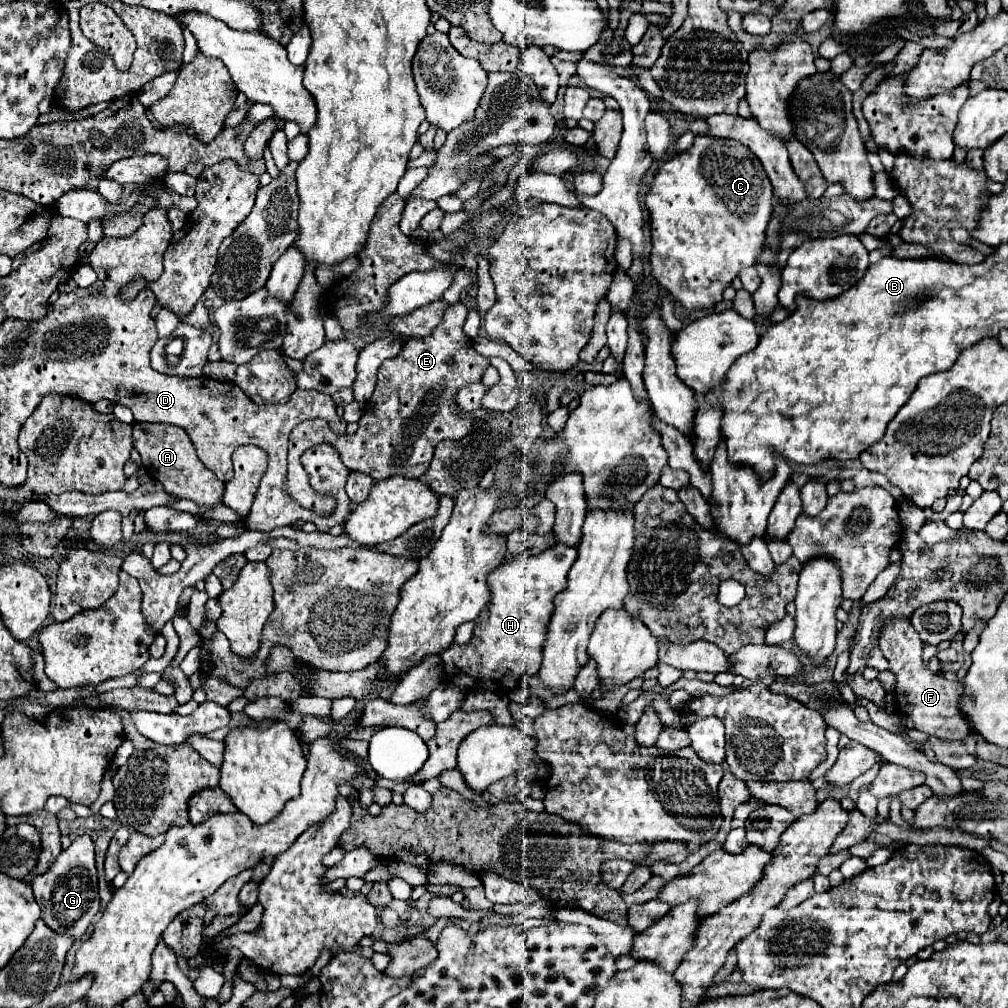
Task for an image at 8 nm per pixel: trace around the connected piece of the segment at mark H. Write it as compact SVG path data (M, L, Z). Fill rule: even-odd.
M557 544L531 558L513 558L511 562L501 564L489 576L491 600L485 612L477 618L473 638L467 644L451 644L449 650L441 654L445 680L455 686L469 686L467 690L495 690L507 692L515 689L523 676L535 676L541 666L541 646L545 642L545 624L553 614L553 598L565 588L569 566L573 566L577 558L577 550L565 544Z

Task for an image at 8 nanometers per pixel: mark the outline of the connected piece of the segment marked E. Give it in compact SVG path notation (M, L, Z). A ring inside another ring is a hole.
M457 302L445 310L443 322L433 330L429 338L409 338L395 358L385 360L377 372L377 386L365 414L359 420L355 434L336 435L325 420L313 418L301 422L289 436L289 494L307 510L315 514L332 514L336 500L330 494L319 494L311 488L309 476L301 466L301 454L317 444L331 444L343 464L351 472L363 472L373 480L385 480L389 476L421 478L433 458L433 448L441 440L463 438L473 428L473 418L461 418L455 410L453 394L459 388L479 382L489 366L489 358L475 352L471 340L463 332L467 308Z

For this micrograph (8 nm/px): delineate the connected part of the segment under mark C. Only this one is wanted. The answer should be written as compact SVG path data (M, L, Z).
M695 136L691 148L661 164L645 194L651 216L651 272L655 280L685 308L713 308L723 300L723 290L739 276L741 268L755 266L765 246L765 230L773 214L773 186L759 162L741 142Z

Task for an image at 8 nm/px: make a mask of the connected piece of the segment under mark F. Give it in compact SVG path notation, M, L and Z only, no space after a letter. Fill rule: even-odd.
M891 618L881 624L879 650L887 658L889 670L895 674L895 712L909 716L915 724L915 730L921 730L929 736L961 740L971 732L965 716L959 710L963 686L961 682L949 682L942 673L933 674L923 665L924 646L909 618Z

